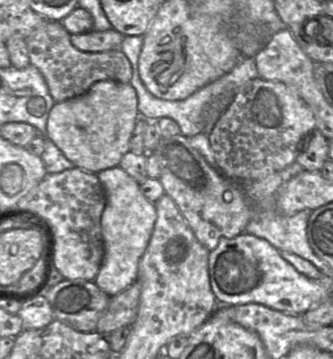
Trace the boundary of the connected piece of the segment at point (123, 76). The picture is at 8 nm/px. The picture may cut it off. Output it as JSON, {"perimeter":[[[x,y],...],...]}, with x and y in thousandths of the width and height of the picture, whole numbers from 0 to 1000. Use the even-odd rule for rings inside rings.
{"perimeter":[[[138,58],[78,106],[90,178],[129,209],[165,287],[249,265],[297,226],[390,228],[396,187],[369,145],[348,139],[249,145],[213,123],[210,100],[180,61]]]}

